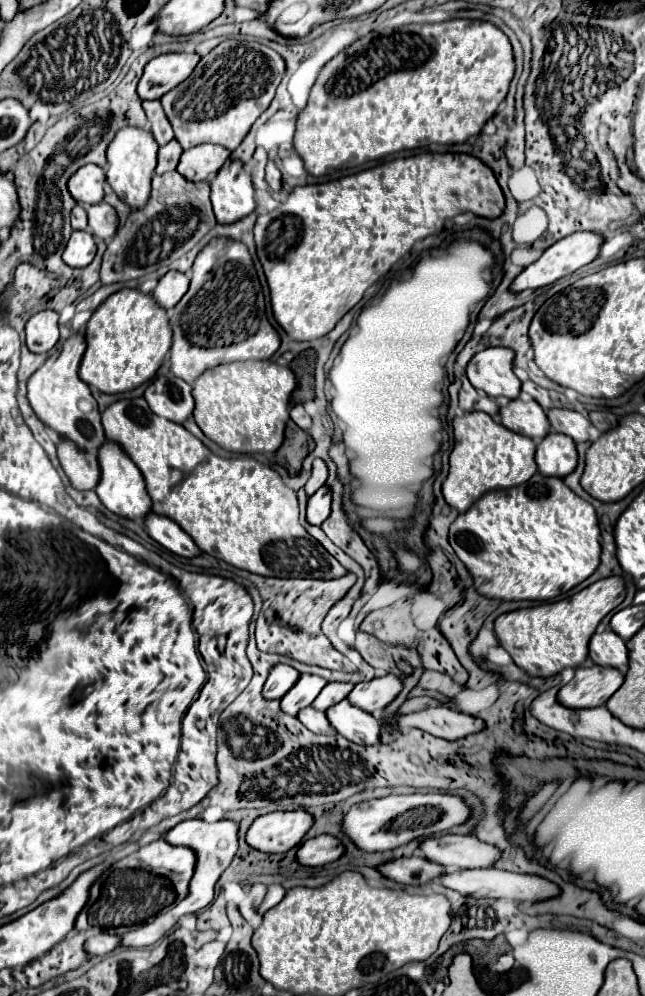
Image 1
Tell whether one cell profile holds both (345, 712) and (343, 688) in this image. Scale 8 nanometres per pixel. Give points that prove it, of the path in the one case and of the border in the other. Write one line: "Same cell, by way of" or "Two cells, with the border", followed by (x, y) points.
Two cells, with the border (325, 712), (329, 708), (335, 707), (335, 704), (339, 704), (339, 702), (342, 702), (343, 700), (347, 699)

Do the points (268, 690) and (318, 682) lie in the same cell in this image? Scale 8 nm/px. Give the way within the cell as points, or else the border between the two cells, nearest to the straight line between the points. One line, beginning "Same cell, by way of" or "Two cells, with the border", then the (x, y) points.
Two cells, with the border (279, 702), (283, 699), (283, 696), (287, 695), (287, 692), (291, 691), (291, 688), (295, 687), (295, 684), (298, 684), (301, 672)

